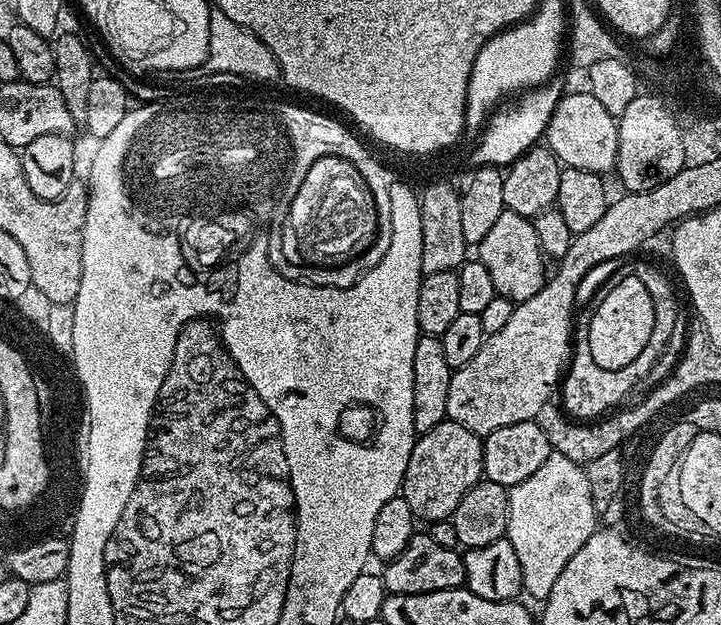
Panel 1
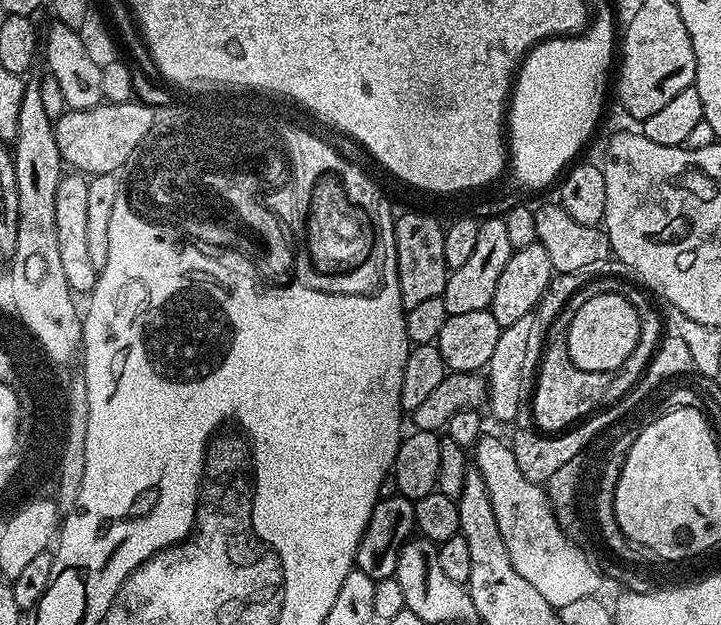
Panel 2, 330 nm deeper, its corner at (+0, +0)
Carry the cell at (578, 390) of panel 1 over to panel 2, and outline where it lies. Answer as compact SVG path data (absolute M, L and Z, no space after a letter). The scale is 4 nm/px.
M599 279L589 280L584 287L579 288L574 296L568 299L568 304L554 318L549 326L546 339L542 344L540 366L536 373L536 382L530 397L532 416L536 419L535 427L541 433L555 434L570 429L577 422L583 421L589 414L595 413L601 407L601 400L606 394L609 377L602 372L578 370L568 353L568 327L578 310L581 300L589 300L602 290Z

